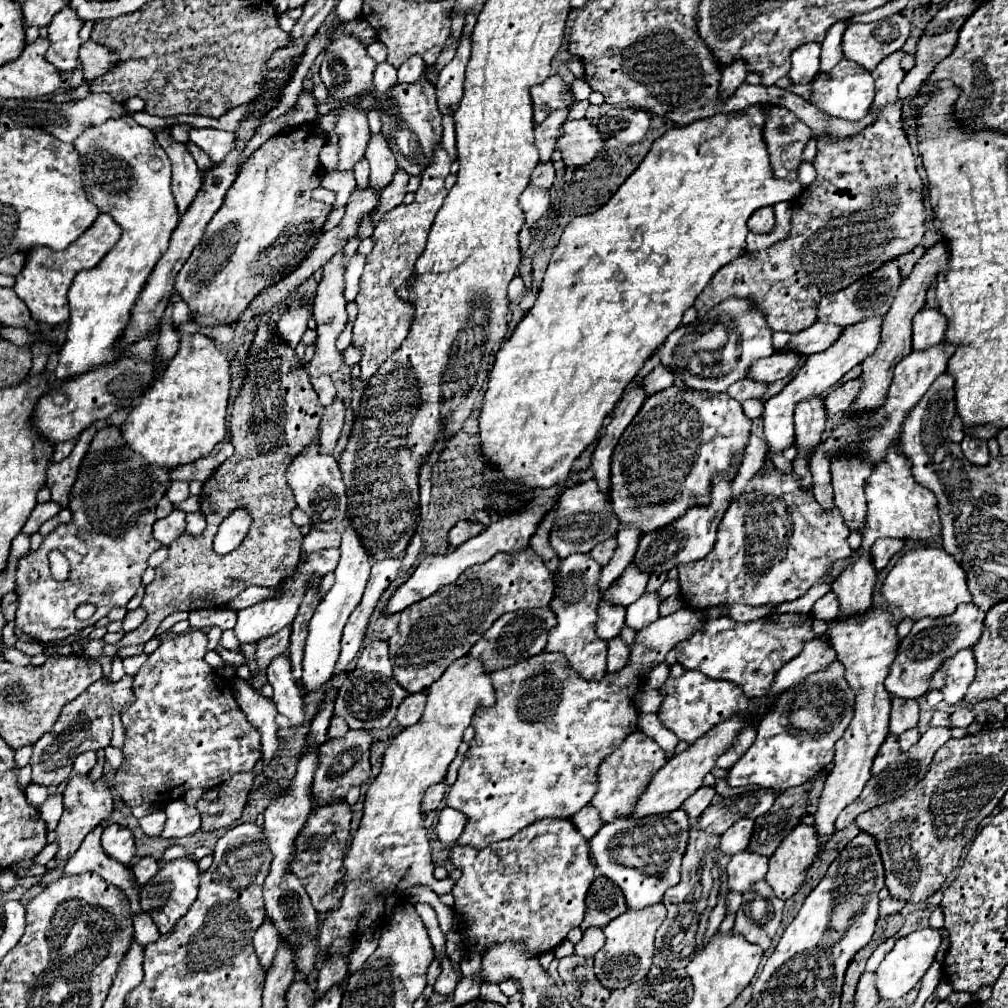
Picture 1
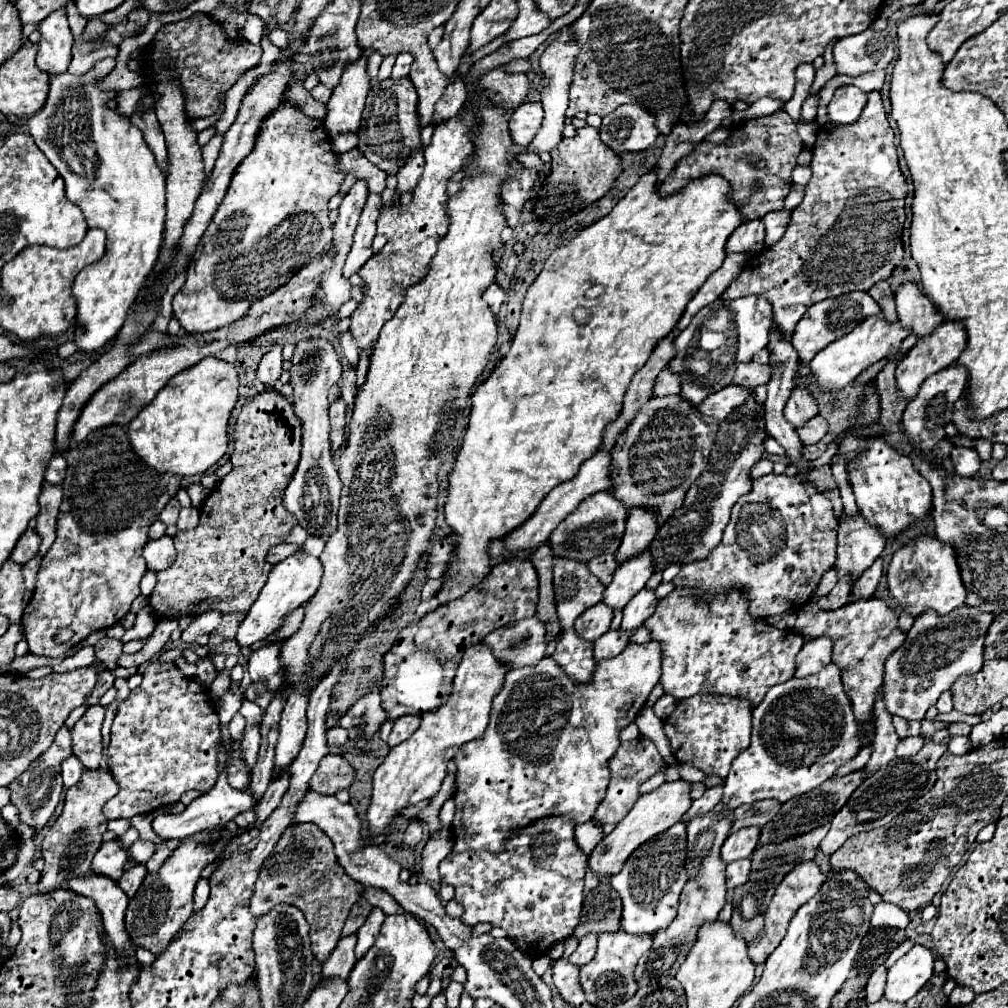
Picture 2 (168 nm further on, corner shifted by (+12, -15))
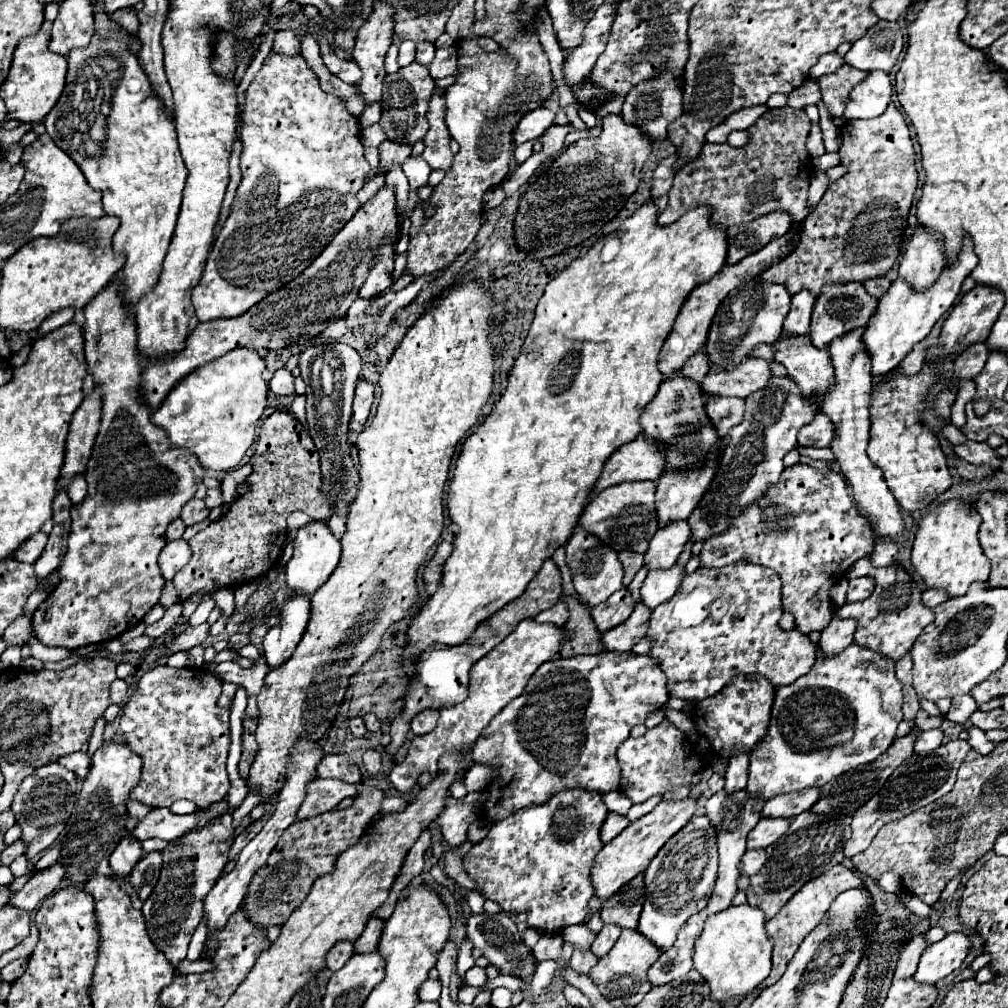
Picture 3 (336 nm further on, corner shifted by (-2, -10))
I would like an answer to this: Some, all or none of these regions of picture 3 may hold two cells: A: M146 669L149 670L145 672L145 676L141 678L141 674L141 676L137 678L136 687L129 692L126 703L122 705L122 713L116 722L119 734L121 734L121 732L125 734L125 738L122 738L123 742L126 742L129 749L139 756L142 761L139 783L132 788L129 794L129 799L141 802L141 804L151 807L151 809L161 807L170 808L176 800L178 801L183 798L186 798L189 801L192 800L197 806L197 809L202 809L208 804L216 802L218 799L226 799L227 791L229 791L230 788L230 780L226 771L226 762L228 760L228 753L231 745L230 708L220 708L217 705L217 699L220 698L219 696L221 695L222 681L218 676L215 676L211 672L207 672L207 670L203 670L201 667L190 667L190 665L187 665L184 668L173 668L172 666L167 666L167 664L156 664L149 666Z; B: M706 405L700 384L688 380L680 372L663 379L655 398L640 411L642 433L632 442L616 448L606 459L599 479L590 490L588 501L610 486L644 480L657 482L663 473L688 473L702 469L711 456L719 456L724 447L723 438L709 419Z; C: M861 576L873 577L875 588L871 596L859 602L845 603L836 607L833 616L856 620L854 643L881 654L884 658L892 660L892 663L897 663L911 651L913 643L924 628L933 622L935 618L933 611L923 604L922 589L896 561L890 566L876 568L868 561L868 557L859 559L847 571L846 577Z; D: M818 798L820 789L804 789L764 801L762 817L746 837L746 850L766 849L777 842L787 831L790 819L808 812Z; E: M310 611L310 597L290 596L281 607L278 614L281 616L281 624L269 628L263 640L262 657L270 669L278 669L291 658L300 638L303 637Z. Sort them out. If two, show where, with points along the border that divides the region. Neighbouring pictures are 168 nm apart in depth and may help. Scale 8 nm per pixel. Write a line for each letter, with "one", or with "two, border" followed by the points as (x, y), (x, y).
A: one
B: two, border (641, 434), (651, 439), (662, 450), (664, 472)
C: one
D: two, border (762, 817), (779, 816), (789, 819)
E: one

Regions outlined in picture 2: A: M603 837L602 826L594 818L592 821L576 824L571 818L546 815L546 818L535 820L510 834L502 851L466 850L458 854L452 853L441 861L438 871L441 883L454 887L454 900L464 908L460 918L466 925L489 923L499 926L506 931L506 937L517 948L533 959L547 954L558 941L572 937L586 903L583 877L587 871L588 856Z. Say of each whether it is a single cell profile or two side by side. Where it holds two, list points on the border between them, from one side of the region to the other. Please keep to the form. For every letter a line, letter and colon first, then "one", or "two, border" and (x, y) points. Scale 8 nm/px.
A: two, border (576, 824), (573, 827), (575, 842), (588, 855)

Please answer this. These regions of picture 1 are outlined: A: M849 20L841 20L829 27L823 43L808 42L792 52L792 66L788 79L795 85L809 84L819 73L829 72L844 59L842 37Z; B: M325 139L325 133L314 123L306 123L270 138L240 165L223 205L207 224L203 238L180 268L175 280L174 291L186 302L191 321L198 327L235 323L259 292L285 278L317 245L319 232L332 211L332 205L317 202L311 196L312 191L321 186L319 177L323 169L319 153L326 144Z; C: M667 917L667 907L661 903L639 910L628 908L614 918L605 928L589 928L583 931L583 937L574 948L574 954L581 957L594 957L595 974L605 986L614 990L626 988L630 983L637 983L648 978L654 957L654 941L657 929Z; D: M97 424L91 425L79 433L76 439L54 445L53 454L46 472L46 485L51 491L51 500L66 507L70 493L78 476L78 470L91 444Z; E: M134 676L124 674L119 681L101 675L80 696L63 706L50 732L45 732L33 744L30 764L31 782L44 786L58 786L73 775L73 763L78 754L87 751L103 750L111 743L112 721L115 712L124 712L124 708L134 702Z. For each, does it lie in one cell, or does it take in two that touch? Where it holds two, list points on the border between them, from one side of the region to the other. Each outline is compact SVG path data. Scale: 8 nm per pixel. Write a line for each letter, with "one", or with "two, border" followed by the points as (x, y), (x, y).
A: two, border (821, 43), (819, 55), (820, 72)
B: one
C: two, border (603, 929), (604, 942), (594, 954), (594, 957)
D: two, border (76, 439), (66, 457), (58, 461), (51, 460)
E: one

